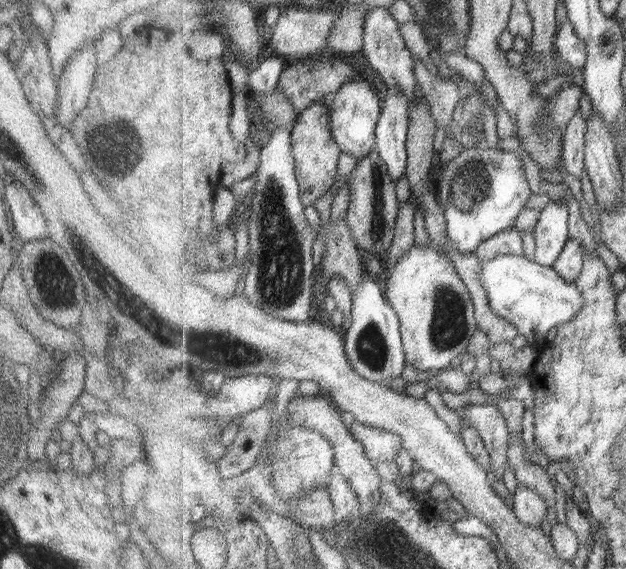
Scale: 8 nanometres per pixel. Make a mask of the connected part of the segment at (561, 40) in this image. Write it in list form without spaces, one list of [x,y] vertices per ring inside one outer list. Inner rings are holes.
[[[568,17],[560,25],[556,37],[556,48],[558,55],[569,62],[571,66],[583,70],[587,65],[587,43],[575,32],[573,23],[568,20]]]

